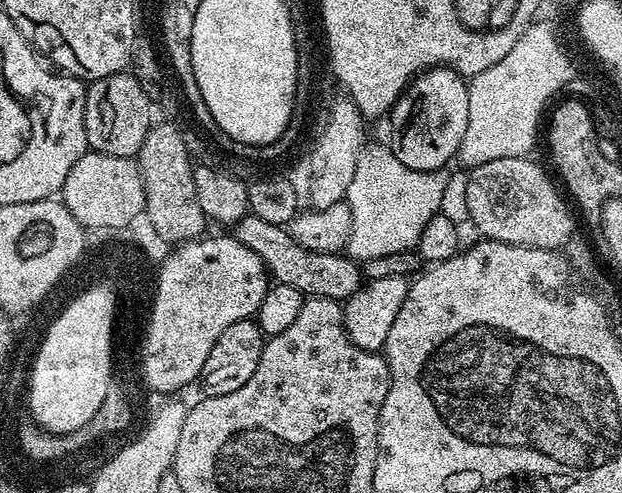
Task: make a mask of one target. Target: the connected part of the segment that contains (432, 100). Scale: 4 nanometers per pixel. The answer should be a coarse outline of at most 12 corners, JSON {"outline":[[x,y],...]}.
{"outline":[[430,68],[390,113],[402,166],[433,172],[458,155],[469,81]]}

